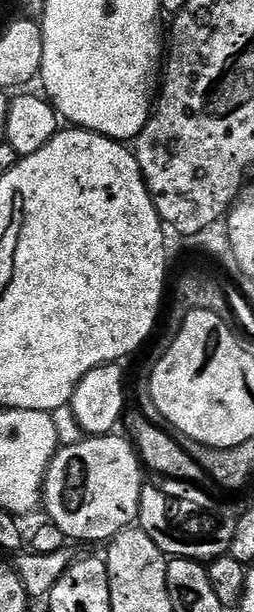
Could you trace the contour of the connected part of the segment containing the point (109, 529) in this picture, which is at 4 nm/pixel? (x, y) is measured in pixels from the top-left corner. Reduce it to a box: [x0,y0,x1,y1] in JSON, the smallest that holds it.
[42,435,144,543]

